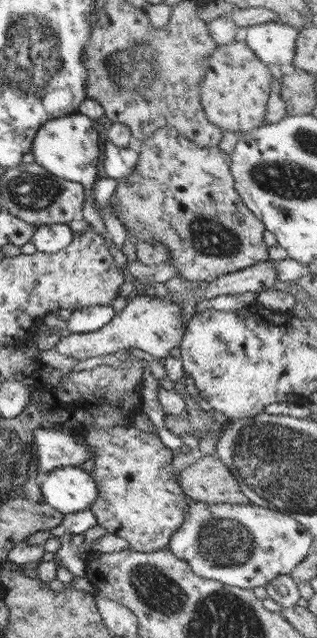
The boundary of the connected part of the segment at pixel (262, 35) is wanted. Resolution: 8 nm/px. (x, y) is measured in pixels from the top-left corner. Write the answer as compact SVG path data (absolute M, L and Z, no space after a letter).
M266 22L247 26L241 37L253 54L265 64L275 64L283 71L294 70L294 40L297 29L287 24Z

